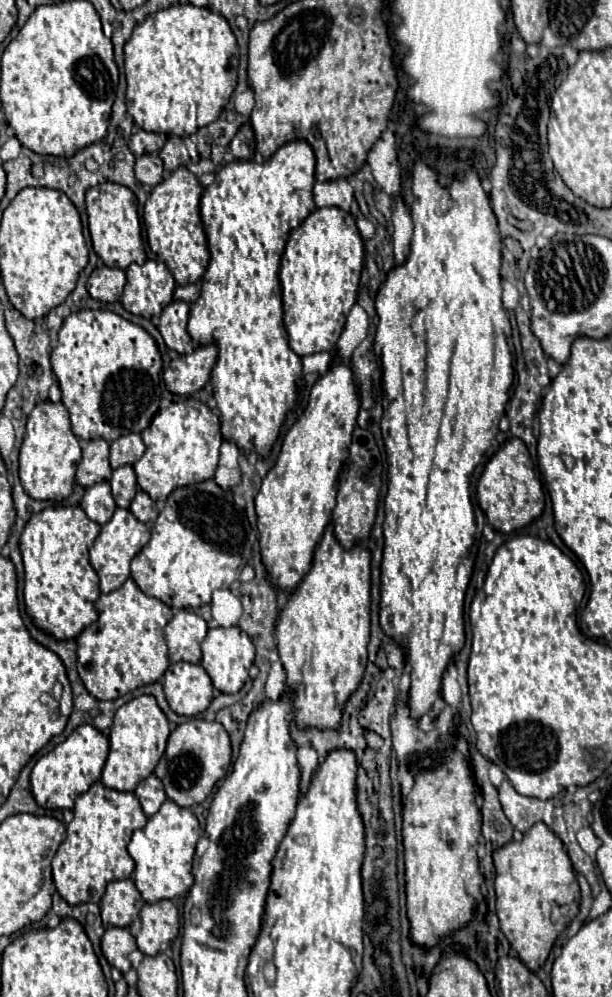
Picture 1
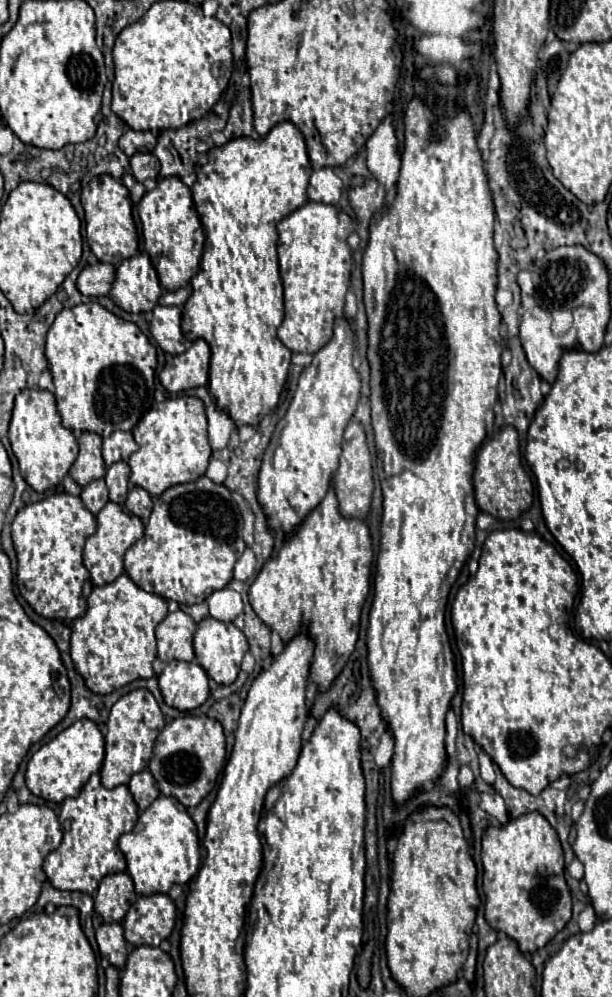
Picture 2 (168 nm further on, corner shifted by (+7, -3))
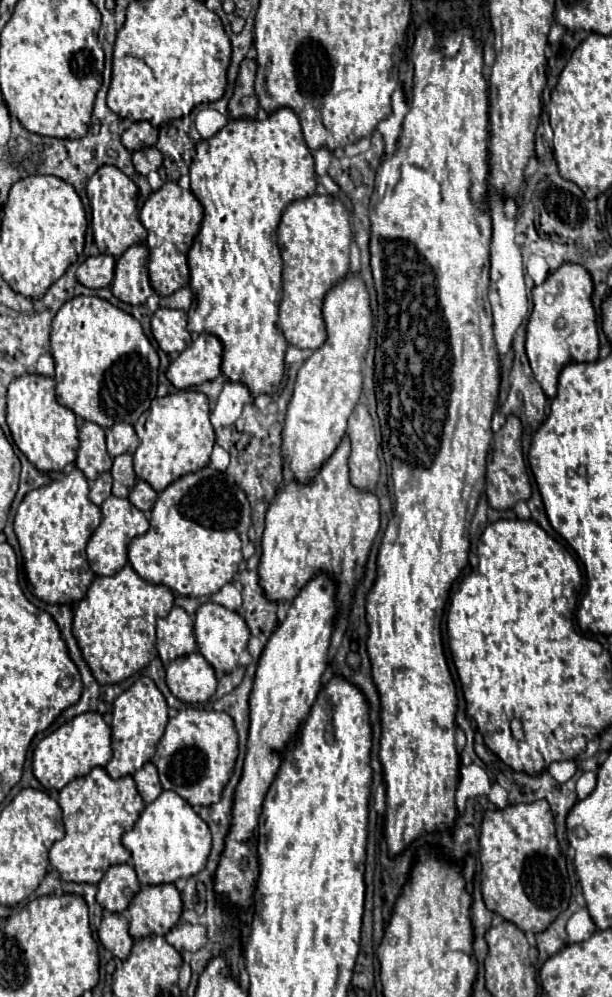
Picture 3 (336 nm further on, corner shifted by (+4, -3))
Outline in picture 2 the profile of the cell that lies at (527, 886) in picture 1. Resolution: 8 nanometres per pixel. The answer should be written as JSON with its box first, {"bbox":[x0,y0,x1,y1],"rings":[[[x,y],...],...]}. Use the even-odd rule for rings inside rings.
{"bbox":[482,813,572,953],"rings":[[[526,813],[504,827],[488,827],[482,837],[486,921],[516,941],[520,953],[542,949],[572,917],[570,889],[564,879],[564,853],[552,825],[538,813]]]}

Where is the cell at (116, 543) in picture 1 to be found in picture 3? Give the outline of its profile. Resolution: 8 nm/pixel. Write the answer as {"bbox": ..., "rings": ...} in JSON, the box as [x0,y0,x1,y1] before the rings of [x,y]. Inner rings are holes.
{"bbox":[87,495,149,575],"rings":[[[109,495],[103,501],[101,513],[103,513],[101,525],[95,529],[87,543],[87,561],[97,575],[115,575],[127,563],[127,543],[131,543],[135,535],[143,535],[149,529],[149,521],[129,499],[115,495]]]}

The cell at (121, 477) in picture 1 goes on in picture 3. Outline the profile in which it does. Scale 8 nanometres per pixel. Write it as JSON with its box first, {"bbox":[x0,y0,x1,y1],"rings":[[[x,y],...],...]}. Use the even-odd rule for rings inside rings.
{"bbox":[111,453,137,497],"rings":[[[123,453],[113,459],[111,477],[113,477],[113,495],[127,497],[133,485],[137,483],[137,477],[133,471],[133,457],[129,453]]]}

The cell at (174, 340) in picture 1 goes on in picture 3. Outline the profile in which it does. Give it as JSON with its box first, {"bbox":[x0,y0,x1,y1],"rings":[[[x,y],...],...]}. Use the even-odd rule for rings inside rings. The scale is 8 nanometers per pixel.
{"bbox":[151,307,191,355],"rings":[[[159,307],[151,317],[151,333],[167,355],[177,355],[191,343],[185,311]]]}

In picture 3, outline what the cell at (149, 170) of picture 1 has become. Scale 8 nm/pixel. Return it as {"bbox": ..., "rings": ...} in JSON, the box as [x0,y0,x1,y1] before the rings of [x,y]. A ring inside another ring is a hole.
{"bbox":[133,147,163,175],"rings":[[[147,147],[133,153],[133,165],[141,175],[147,175],[149,171],[159,169],[161,163],[163,163],[163,155],[157,147]]]}

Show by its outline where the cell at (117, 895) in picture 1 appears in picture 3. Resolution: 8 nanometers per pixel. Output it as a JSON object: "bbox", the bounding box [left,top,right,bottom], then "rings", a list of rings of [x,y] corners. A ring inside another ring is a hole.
{"bbox":[97,863,141,913],"rings":[[[123,863],[123,865],[109,867],[97,887],[99,887],[97,903],[107,911],[123,913],[129,907],[135,891],[141,885],[137,881],[135,869],[127,863]]]}

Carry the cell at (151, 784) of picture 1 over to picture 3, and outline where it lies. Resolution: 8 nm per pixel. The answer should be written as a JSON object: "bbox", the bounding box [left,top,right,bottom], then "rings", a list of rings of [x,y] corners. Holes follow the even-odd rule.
{"bbox":[133,761,163,803],"rings":[[[149,761],[145,763],[135,775],[133,775],[139,795],[143,797],[145,803],[151,803],[153,799],[157,799],[157,795],[163,791],[161,783],[159,783],[159,775],[157,775],[157,767]]]}

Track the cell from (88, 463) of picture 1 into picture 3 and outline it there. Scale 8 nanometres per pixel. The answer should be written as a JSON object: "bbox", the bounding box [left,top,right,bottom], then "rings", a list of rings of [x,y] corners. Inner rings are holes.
{"bbox":[75,421,111,481],"rings":[[[85,421],[79,431],[81,447],[77,451],[75,465],[85,473],[89,481],[97,479],[97,475],[111,471],[111,457],[105,449],[105,431],[97,423]]]}

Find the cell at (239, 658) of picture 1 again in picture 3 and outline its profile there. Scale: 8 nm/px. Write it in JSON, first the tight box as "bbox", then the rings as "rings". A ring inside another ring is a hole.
{"bbox":[195,601,249,673],"rings":[[[207,601],[195,613],[195,639],[197,639],[199,653],[213,665],[213,669],[229,673],[237,667],[239,655],[247,647],[249,627],[237,611],[231,611],[219,603]]]}

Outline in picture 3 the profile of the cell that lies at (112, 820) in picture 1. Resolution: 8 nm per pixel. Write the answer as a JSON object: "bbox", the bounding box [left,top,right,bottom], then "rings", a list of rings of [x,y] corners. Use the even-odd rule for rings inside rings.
{"bbox":[49,767,145,883],"rings":[[[103,767],[91,769],[85,777],[79,777],[59,791],[59,805],[63,809],[65,837],[55,841],[49,851],[51,867],[59,877],[75,883],[99,883],[111,865],[127,863],[131,853],[123,847],[121,837],[139,819],[145,803],[137,793],[131,775],[111,779]]]}

